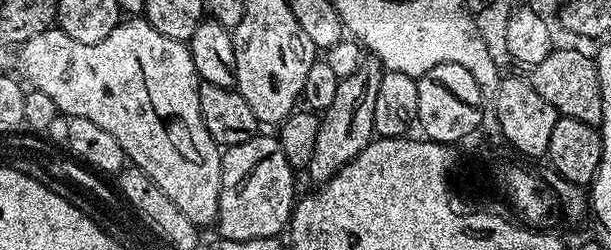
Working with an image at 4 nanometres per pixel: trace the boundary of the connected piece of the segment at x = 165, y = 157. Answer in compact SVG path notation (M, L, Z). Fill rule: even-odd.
M143 19L121 20L120 24L114 27L114 31L110 31L110 35L106 35L106 39L102 39L102 43L78 43L78 39L70 39L70 35L66 35L58 27L53 27L34 35L34 39L25 41L23 45L19 46L19 69L21 73L19 76L31 88L43 91L45 95L50 95L50 99L54 99L54 103L60 108L63 116L90 119L90 123L98 123L98 127L102 127L102 131L114 135L114 139L118 139L118 147L122 147L125 158L135 168L146 171L146 175L150 175L150 179L154 179L154 183L158 183L158 187L162 187L162 191L166 191L166 195L170 195L174 207L178 207L178 211L182 211L182 215L186 215L186 219L190 219L197 227L211 226L215 222L218 215L218 199L220 198L220 159L222 153L210 135L210 131L206 131L206 123L202 123L202 111L200 110L202 82L200 76L196 74L192 53L188 50L185 42L170 39L170 35L162 35L162 31L154 31L152 24Z

